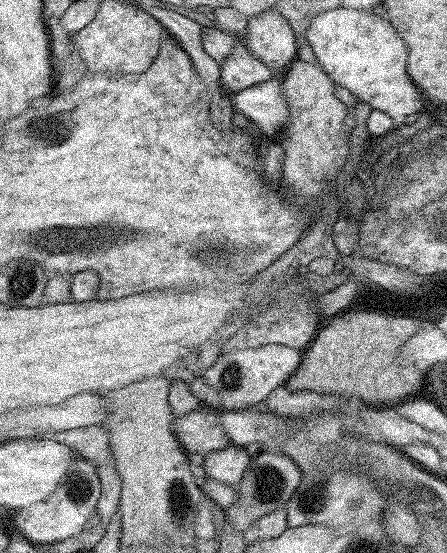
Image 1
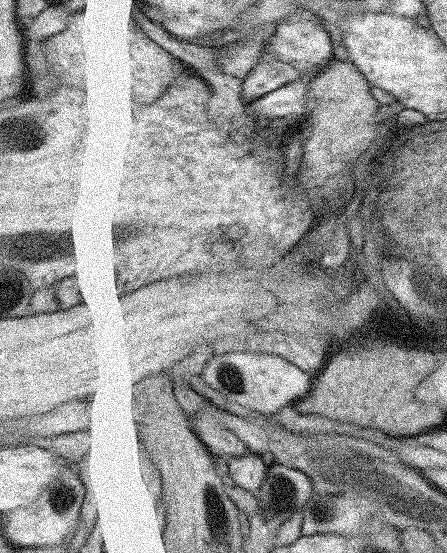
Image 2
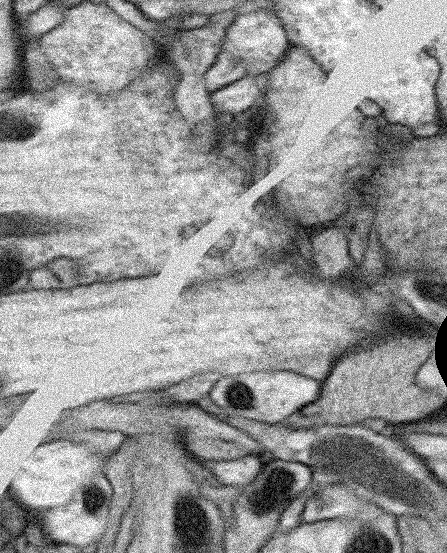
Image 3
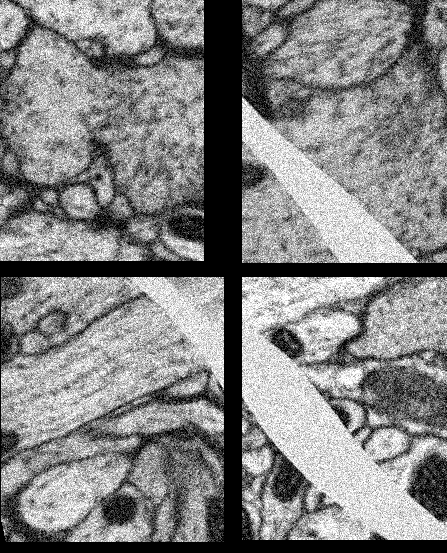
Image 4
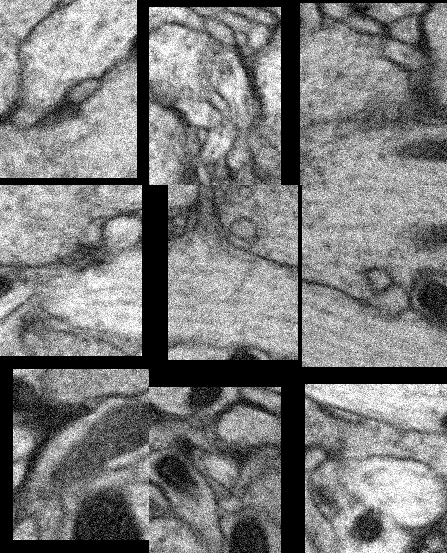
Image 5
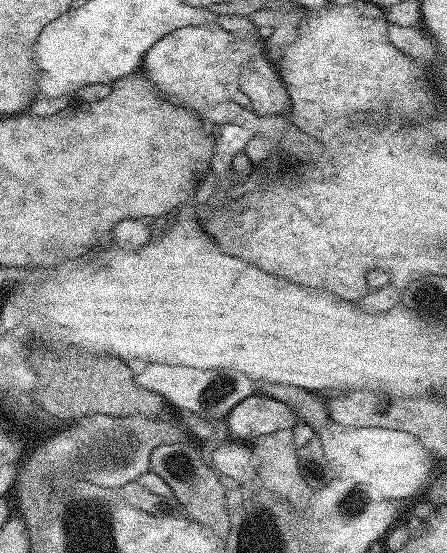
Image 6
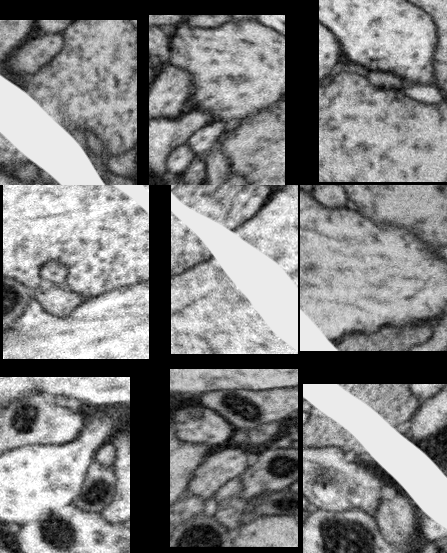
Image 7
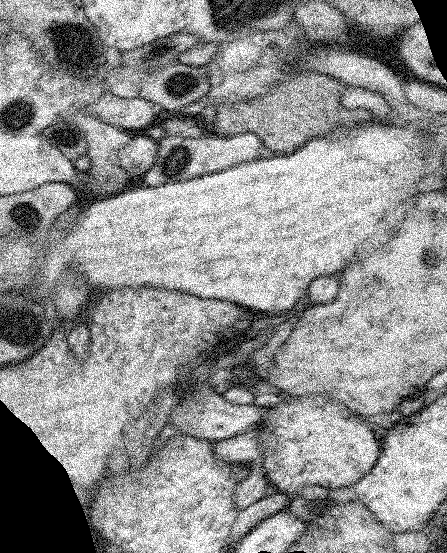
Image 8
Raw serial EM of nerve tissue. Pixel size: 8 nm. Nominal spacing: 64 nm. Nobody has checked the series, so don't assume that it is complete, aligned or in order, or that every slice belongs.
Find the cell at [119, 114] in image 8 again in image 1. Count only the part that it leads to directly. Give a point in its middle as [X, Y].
[229, 468]

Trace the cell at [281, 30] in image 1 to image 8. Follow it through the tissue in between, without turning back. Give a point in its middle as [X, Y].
[317, 440]

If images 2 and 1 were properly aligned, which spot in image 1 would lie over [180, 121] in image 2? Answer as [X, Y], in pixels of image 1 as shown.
[162, 101]

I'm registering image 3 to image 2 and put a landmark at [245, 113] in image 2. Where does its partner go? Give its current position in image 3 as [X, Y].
[211, 103]

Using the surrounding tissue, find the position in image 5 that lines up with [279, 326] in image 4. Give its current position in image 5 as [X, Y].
[242, 344]

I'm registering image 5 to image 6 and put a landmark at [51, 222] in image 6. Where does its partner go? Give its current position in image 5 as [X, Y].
[35, 227]

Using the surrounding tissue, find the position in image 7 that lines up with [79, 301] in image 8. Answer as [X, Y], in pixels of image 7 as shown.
[68, 299]

